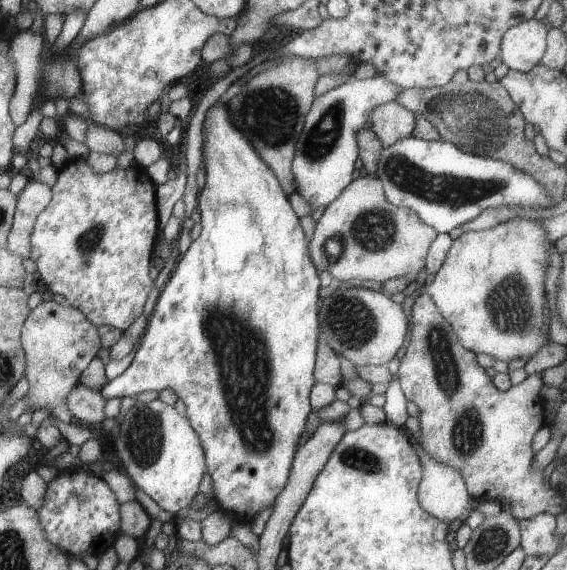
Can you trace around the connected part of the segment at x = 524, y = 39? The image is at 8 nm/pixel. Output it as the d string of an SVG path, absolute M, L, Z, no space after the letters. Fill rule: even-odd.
M535 17L511 27L501 43L501 60L509 70L531 71L547 52L548 30L544 21Z

